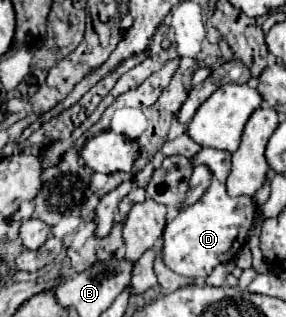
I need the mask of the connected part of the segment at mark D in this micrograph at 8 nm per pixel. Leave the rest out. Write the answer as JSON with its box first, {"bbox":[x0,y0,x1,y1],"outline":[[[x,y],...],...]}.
{"bbox":[164,149,256,277],"outline":[[[200,149],[192,157],[192,165],[206,165],[212,171],[212,183],[208,191],[190,207],[180,211],[164,229],[164,263],[184,277],[208,277],[220,263],[232,261],[246,243],[246,235],[256,217],[256,205],[252,197],[230,197],[226,193],[226,177],[230,171],[230,153],[220,149]]]}

